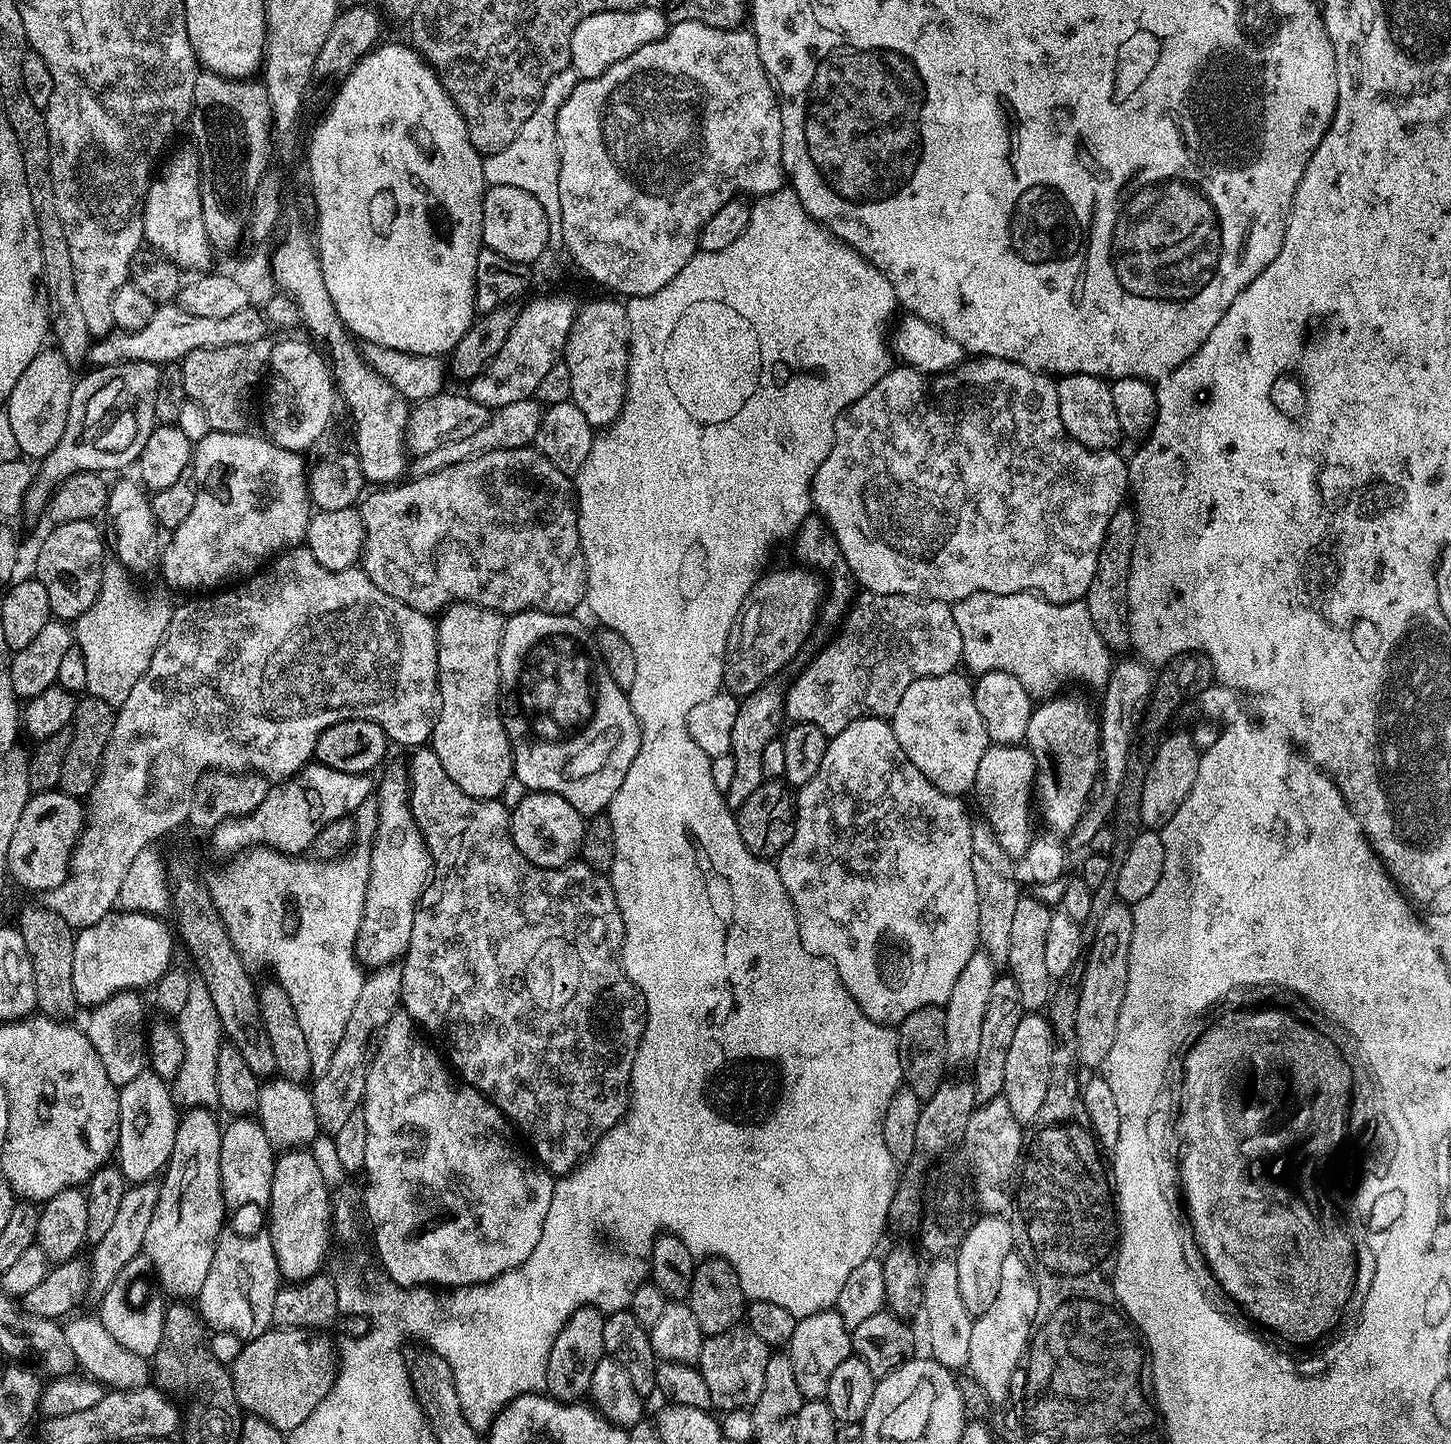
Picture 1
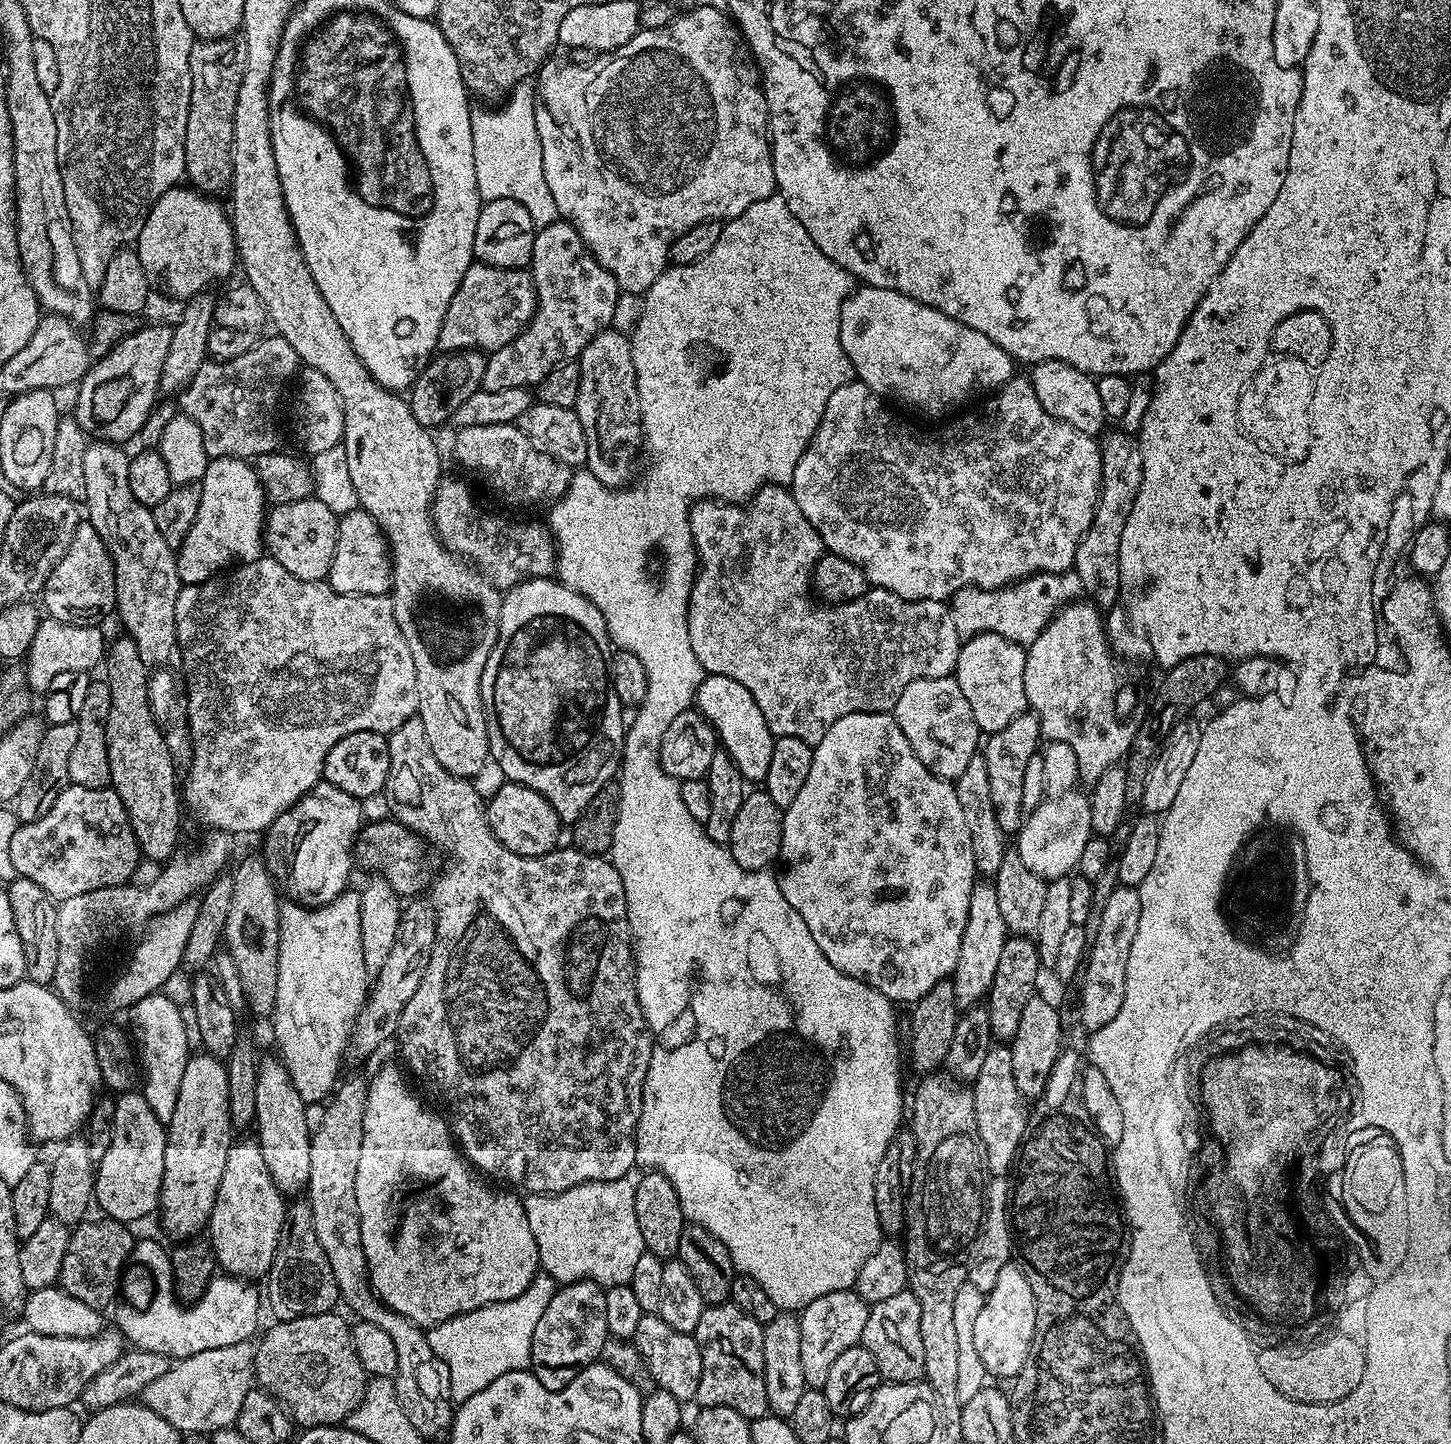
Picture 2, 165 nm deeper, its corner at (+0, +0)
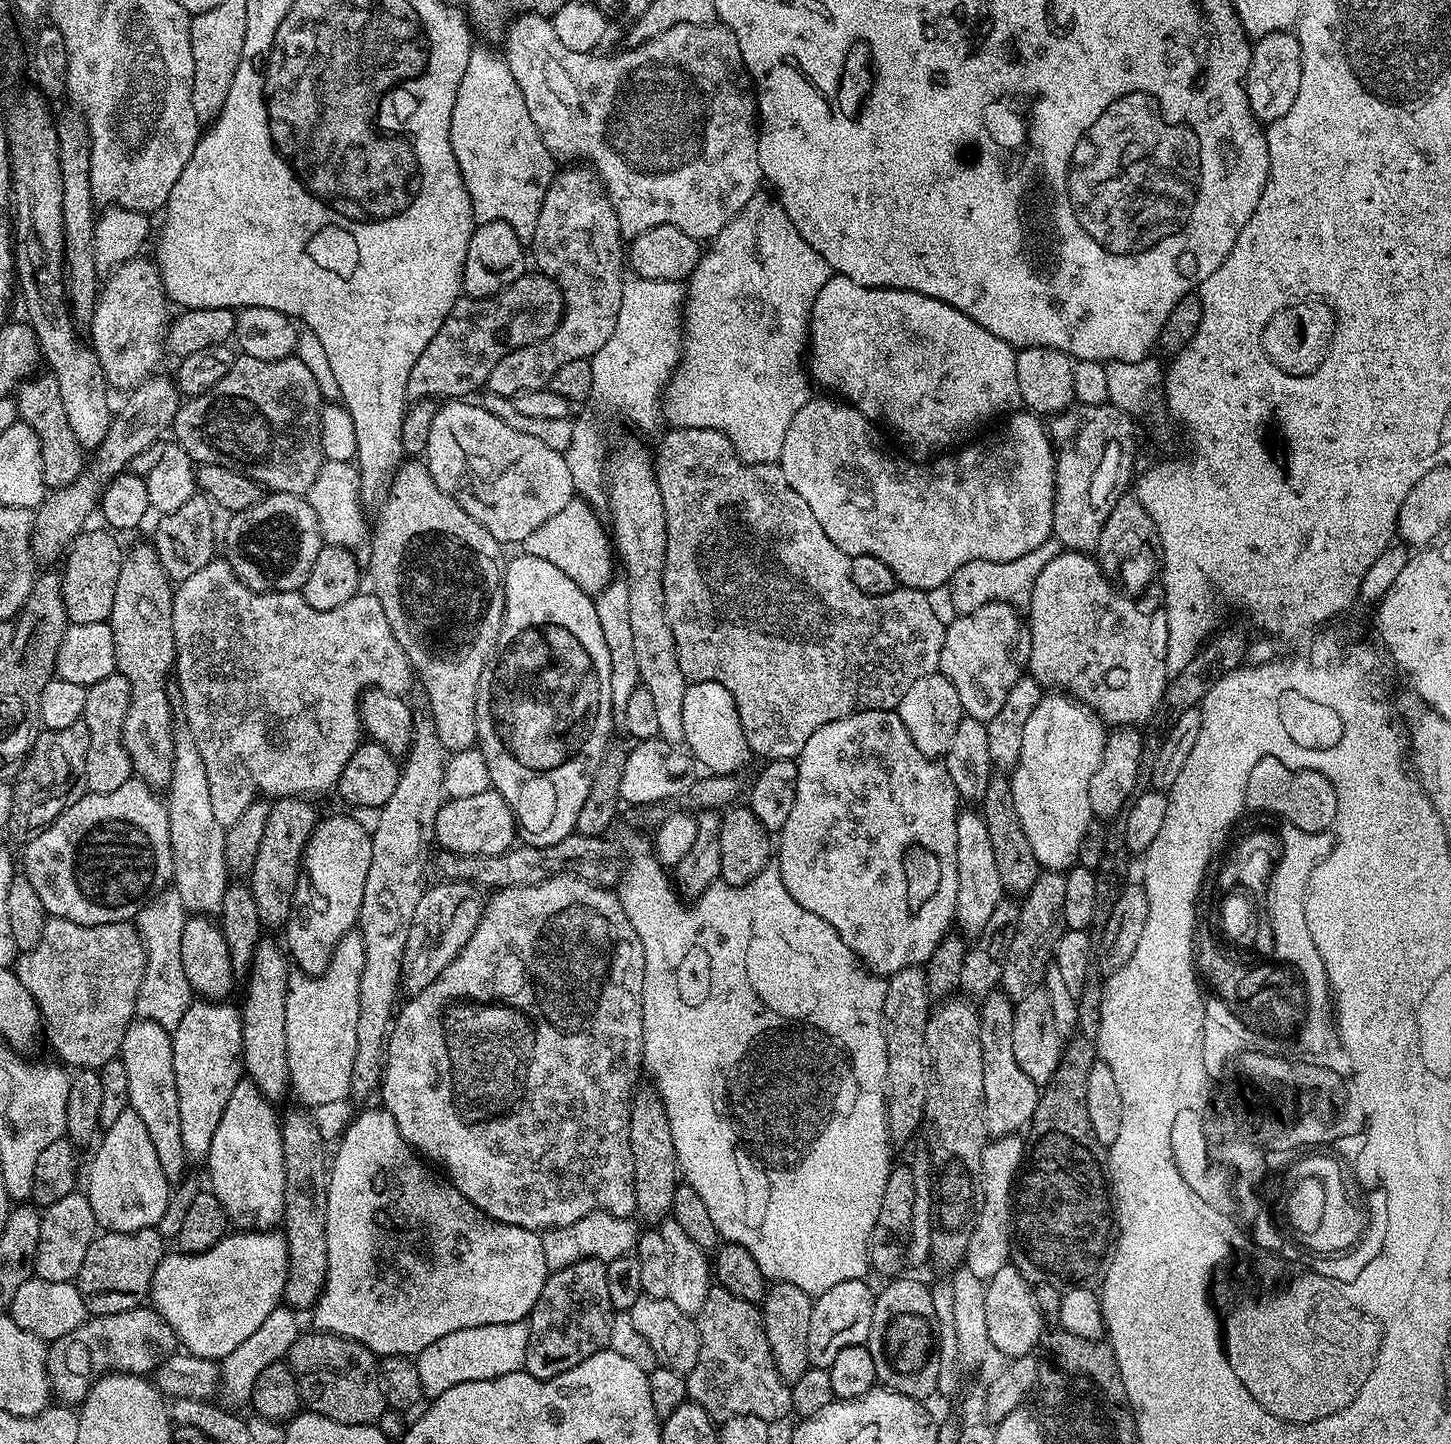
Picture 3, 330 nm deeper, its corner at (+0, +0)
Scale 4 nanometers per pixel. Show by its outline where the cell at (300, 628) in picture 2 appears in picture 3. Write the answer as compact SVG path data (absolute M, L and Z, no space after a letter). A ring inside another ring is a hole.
M213 558L202 570L190 574L190 578L179 581L172 593L172 625L174 626L174 642L176 643L176 663L174 676L180 686L182 709L187 732L192 735L202 756L202 766L206 768L206 782L210 782L210 806L214 810L214 818L225 826L238 822L242 810L255 800L279 798L281 796L315 797L315 792L328 792L337 787L340 775L354 754L357 744L362 740L360 726L360 698L370 688L381 688L397 694L407 693L407 688L414 684L414 673L402 646L398 646L398 638L394 638L394 630L390 630L390 622L386 622L386 610L382 610L382 602L374 594L357 594L342 602L334 610L314 610L299 592L255 592L250 590L234 574L234 570L223 558Z

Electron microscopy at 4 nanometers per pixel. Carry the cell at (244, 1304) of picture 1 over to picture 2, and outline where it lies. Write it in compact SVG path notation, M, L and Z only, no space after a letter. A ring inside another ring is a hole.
M237 1139L228 1150L226 1170L222 1174L222 1186L216 1196L214 1210L206 1229L217 1265L227 1275L256 1282L267 1277L276 1257L280 1231L286 1219L286 1200L274 1186L270 1170L260 1153L255 1139Z

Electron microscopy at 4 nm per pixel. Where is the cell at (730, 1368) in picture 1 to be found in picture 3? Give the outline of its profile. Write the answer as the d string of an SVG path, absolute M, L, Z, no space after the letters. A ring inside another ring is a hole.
M713 1286L706 1294L706 1302L695 1321L700 1335L700 1349L698 1362L694 1362L694 1370L690 1370L686 1377L688 1400L691 1403L702 1406L702 1410L706 1410L709 1416L720 1422L731 1416L757 1416L775 1422L792 1412L792 1389L789 1381L781 1378L774 1366L770 1342L764 1329L764 1313L757 1305L742 1298L734 1298L730 1290Z

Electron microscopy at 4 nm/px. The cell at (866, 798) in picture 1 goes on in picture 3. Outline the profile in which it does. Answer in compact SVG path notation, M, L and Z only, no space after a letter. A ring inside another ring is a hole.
M871 708L865 712L855 712L846 718L838 718L834 722L826 722L826 726L818 726L818 730L810 734L806 746L802 746L796 765L798 790L794 790L794 807L786 818L786 826L782 826L778 834L778 860L780 856L778 867L786 890L790 890L790 898L794 898L798 906L806 906L810 914L818 914L818 918L830 922L830 926L838 930L838 938L842 938L842 942L850 946L850 950L859 958L861 964L868 971L875 972L877 976L887 978L903 968L915 968L927 964L938 942L942 942L953 927L958 898L956 818L961 811L962 801L943 763L939 759L922 754L922 750L914 746L899 711Z

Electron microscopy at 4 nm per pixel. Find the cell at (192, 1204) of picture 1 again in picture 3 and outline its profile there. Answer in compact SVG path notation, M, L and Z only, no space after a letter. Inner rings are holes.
M193 999L171 1033L178 1114L182 1114L182 1146L189 1161L203 1161L210 1150L214 1130L222 1122L222 1110L226 1110L234 1086L245 1075L240 1008L232 1002Z

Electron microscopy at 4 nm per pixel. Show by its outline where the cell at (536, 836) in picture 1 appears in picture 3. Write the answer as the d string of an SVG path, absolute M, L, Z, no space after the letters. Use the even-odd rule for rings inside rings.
M495 790L474 794L470 798L448 798L438 810L434 840L441 844L439 847L443 851L459 856L502 854L517 843L516 817Z

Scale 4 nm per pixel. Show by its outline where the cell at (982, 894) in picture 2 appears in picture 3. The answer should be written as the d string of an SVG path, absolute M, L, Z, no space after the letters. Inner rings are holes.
M961 810L956 822L958 824L958 898L954 924L961 933L979 934L982 926L986 926L990 914L994 914L994 906L1000 900L1005 899L1006 893L1002 886L1002 878L998 878L998 865L994 863L994 845L990 843L990 830L986 830L983 815L979 811Z

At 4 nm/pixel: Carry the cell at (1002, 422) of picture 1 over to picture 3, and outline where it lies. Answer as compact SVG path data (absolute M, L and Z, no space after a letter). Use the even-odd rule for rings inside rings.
M819 398L808 400L806 406L802 406L802 410L798 410L798 414L794 414L794 422L790 422L790 430L786 430L786 438L782 442L782 454L778 463L782 474L786 474L786 482L790 482L792 489L798 494L802 494L806 506L810 506L810 511L814 513L814 518L818 518L818 526L822 526L822 530L826 530L826 538L830 538L830 542L834 542L834 546L838 546L838 550L842 550L848 557L882 558L882 562L886 562L886 566L890 566L890 570L903 587L927 590L934 586L947 584L952 579L954 570L958 570L958 566L966 566L966 562L1020 558L1028 554L1030 550L1036 550L1042 542L1052 536L1054 498L1056 497L1056 449L1045 421L1043 424L1040 421L1043 419L1037 413L1027 410L1013 411L1004 421L1009 420L997 432L990 433L981 444L968 442L959 450L937 455L927 462L911 464L910 461L895 456L888 449L888 444L884 441L883 436L885 433L873 421L866 419L860 411L847 402L841 402L836 398L828 399L832 400L819 400Z

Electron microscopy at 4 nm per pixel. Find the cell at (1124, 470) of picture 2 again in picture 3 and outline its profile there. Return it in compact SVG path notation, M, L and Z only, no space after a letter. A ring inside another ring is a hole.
M1076 404L1064 412L1053 415L1050 420L1050 435L1056 449L1056 497L1052 536L1060 543L1061 549L1070 552L1091 553L1100 542L1102 526L1133 483L1136 469L1135 421L1115 405Z

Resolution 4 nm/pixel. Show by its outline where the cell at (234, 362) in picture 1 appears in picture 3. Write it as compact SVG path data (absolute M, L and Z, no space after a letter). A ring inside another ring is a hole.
M240 354L230 366L226 378L219 380L210 390L199 392L181 403L170 432L176 435L175 443L197 465L221 464L252 477L269 493L304 496L310 486L314 486L314 478L318 478L325 461L320 445L321 407L318 382L314 382L314 374L310 374L310 369L296 355L268 362Z

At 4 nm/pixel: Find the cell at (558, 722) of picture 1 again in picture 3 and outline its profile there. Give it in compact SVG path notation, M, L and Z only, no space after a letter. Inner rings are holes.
M517 554L507 561L504 569L504 621L500 627L500 637L494 649L494 659L485 668L476 687L476 738L480 753L486 758L486 770L490 770L492 788L499 792L516 817L518 836L527 847L541 848L554 846L554 842L562 842L562 838L571 836L576 831L578 810L582 810L582 802L586 802L586 794L590 794L590 782L598 762L604 757L612 736L612 715L614 709L610 698L610 656L606 650L606 640L602 638L602 628L598 626L595 599L580 587L558 566L546 562L546 558L534 558Z

